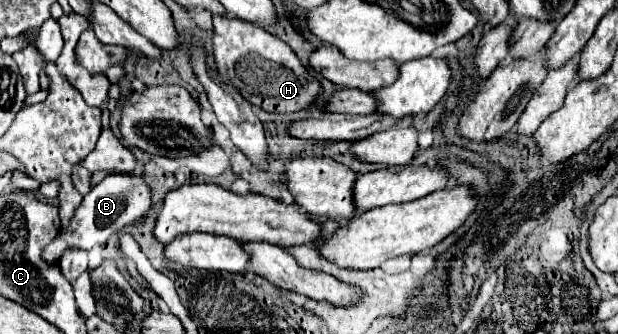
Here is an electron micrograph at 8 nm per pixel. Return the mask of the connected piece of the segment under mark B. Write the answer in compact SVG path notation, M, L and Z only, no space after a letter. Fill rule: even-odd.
M111 174L103 182L99 182L81 202L81 206L75 210L75 216L71 220L71 226L67 232L61 232L45 250L43 258L47 262L59 262L65 248L81 248L91 250L93 246L105 244L111 234L121 232L125 226L139 222L147 210L151 208L151 188L143 176L137 174Z

